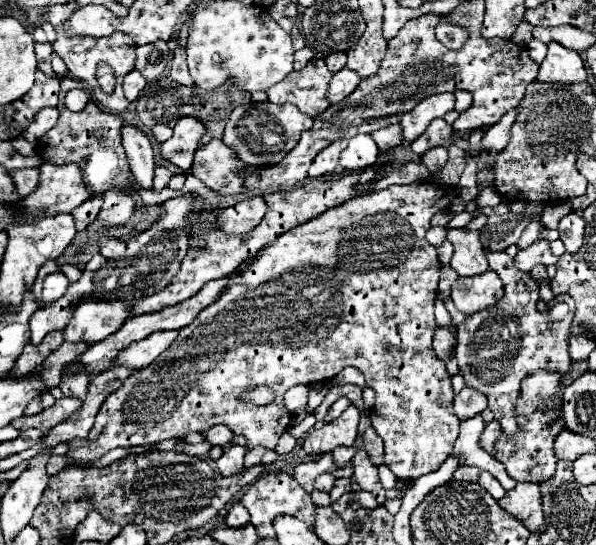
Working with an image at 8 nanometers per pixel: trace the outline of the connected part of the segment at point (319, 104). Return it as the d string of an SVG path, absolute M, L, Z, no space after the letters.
M317 55L301 71L293 71L281 83L273 85L267 95L271 103L293 103L309 117L317 117L329 107L325 91L329 87L331 77L333 73L327 69L325 59Z

